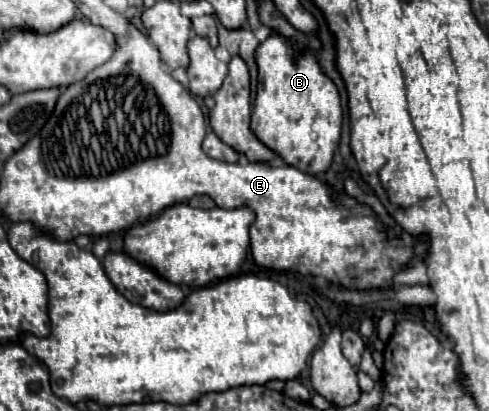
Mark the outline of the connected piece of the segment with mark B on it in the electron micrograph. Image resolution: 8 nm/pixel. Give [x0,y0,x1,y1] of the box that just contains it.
[252,35,342,175]

